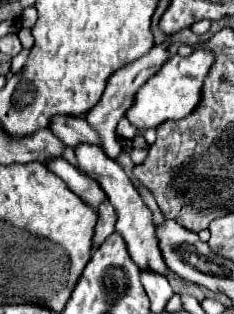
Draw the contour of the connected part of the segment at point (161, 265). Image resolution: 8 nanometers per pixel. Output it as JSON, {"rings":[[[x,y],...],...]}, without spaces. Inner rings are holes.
{"rings":[[[78,144],[78,148],[74,148],[74,154],[76,154],[80,170],[86,172],[90,178],[94,178],[102,186],[102,190],[108,194],[108,200],[118,214],[116,232],[126,240],[128,252],[130,252],[132,260],[138,264],[138,268],[140,270],[142,268],[158,268],[158,272],[166,272],[166,276],[170,276],[170,268],[162,260],[162,252],[158,248],[158,238],[156,238],[156,232],[154,232],[152,212],[148,210],[144,200],[140,198],[140,194],[132,186],[130,178],[124,174],[120,164],[116,160],[108,158],[98,144]]]}

